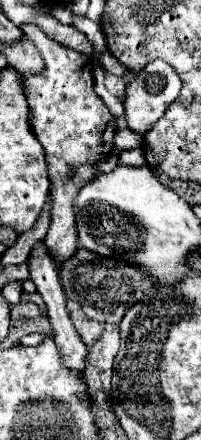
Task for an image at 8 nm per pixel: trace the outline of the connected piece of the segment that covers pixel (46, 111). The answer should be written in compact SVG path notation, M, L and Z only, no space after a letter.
M34 26L34 32L30 32L28 38L34 38L34 44L44 60L44 72L20 74L30 110L30 126L46 150L48 176L52 182L52 220L42 244L46 246L54 264L60 266L62 260L70 260L70 256L74 256L74 252L80 248L74 216L74 196L84 184L100 174L98 162L110 156L114 150L116 118L94 92L94 64L88 56L82 56L82 52L74 52L50 40L38 26Z

